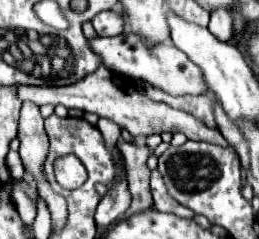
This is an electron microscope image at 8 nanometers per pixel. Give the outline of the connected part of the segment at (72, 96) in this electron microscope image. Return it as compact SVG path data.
M100 66L96 72L88 74L86 78L68 84L68 86L18 86L18 96L20 100L30 100L38 106L42 104L62 104L66 108L78 108L84 112L94 112L102 118L108 118L112 122L116 122L120 128L128 130L134 138L144 138L150 134L162 134L162 132L182 132L186 134L188 140L202 140L202 142L212 142L218 144L222 148L228 148L230 144L224 140L224 136L220 134L220 130L210 128L204 124L204 120L182 112L182 110L174 110L168 104L162 102L152 102L146 96L140 96L134 88L134 82L124 78L124 82L120 84L120 76L116 72L110 72L108 68Z

